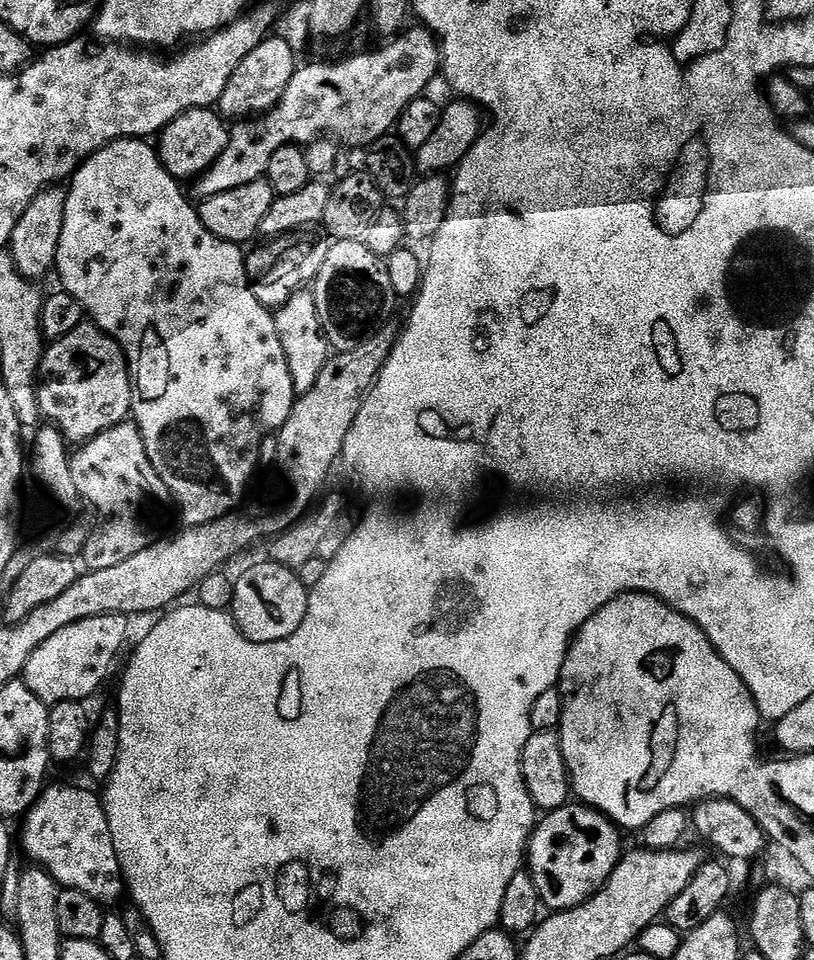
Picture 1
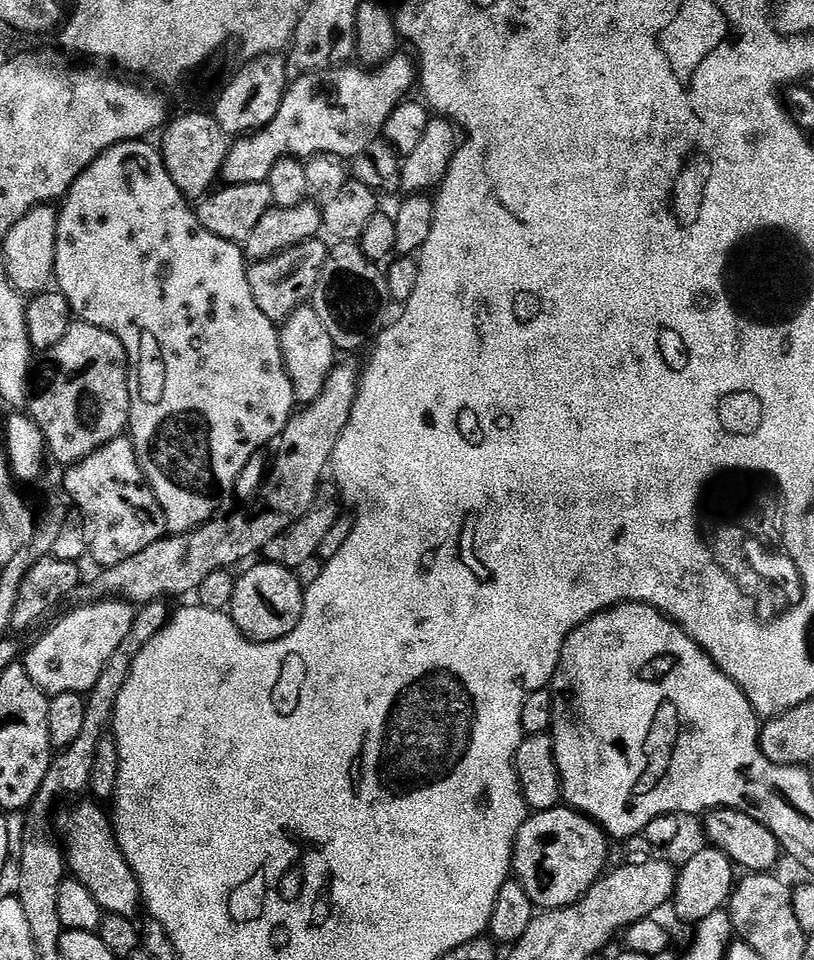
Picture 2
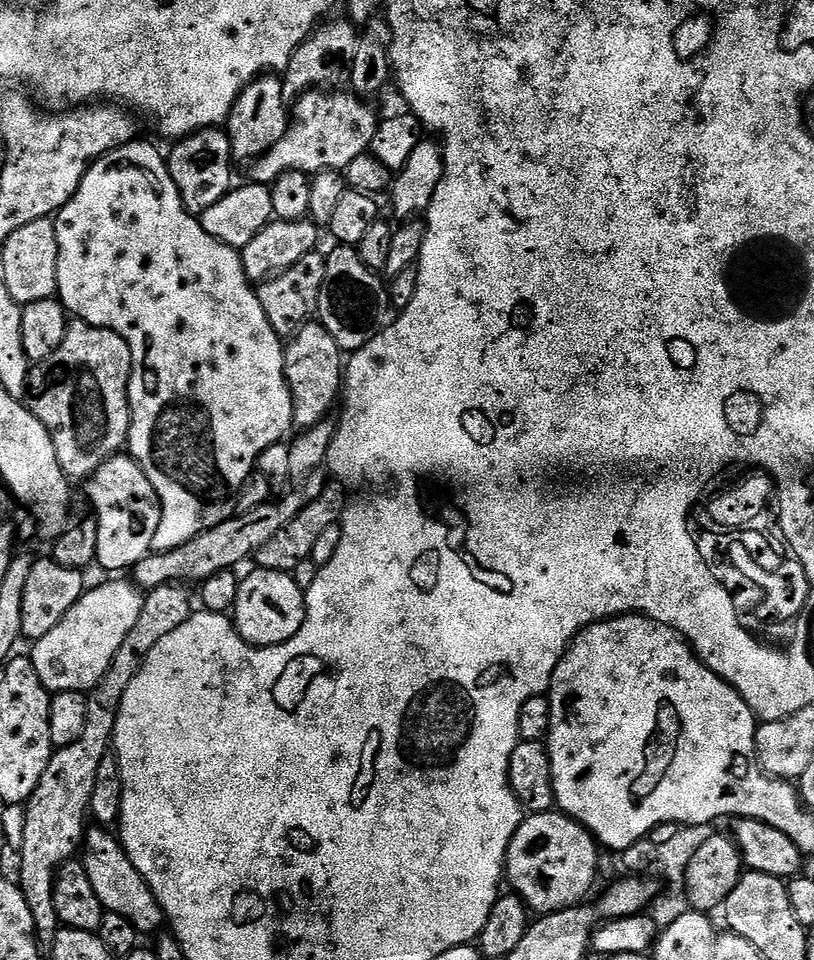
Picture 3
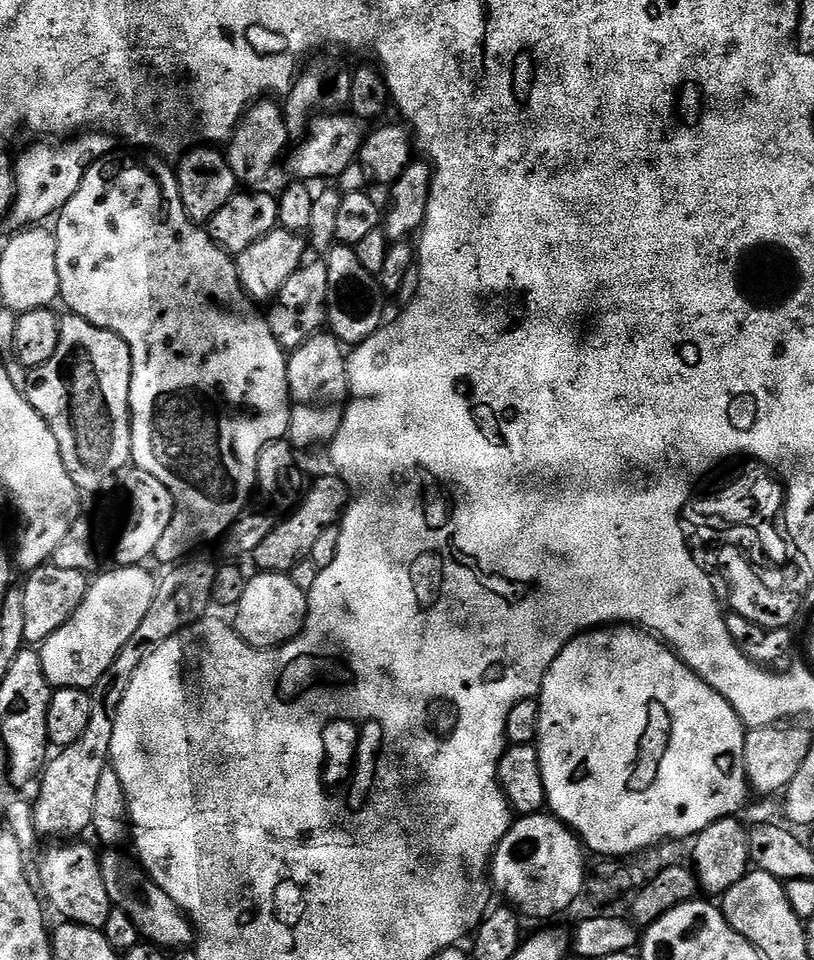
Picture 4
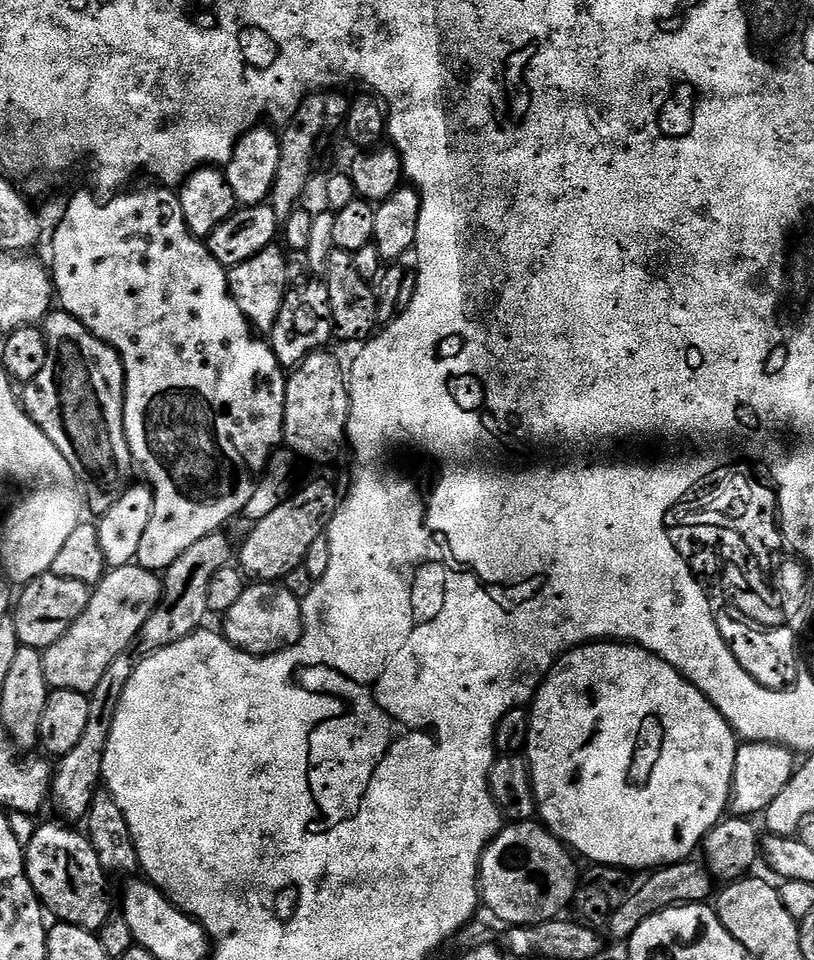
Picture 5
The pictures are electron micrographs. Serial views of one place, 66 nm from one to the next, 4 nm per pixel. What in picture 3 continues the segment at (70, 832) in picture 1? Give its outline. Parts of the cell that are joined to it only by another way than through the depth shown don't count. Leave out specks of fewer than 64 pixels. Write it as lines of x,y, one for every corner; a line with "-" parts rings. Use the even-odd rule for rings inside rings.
92,826
86,832
86,848
82,856
82,863
90,874
90,882
94,882
94,894
98,894
98,902
102,902
105,912
122,914
122,918
130,918
134,922
136,931
141,934
147,932
159,933
160,927
165,927
166,917
160,909
160,903
154,898
150,886
138,874
134,862
124,852
121,841
111,836
111,831
100,826
-
85,855
85,856
84,856

